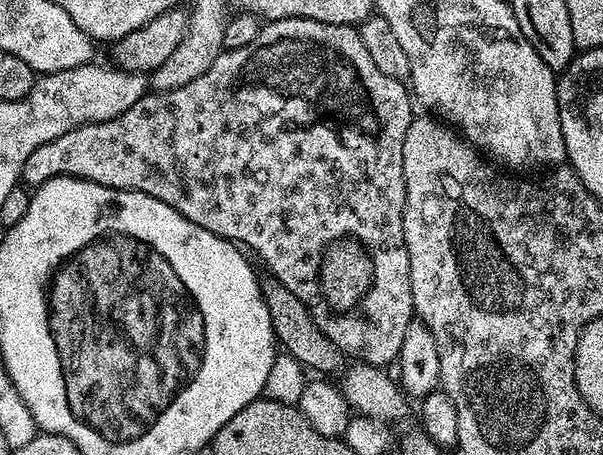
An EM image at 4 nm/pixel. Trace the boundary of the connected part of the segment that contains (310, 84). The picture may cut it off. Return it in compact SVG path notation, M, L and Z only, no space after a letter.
M274 19L266 22L262 26L260 33L247 45L230 47L222 51L219 57L215 57L211 69L207 69L207 73L203 73L203 77L195 77L195 81L191 81L179 89L147 93L142 99L135 101L135 105L131 105L131 109L127 109L127 113L119 113L119 117L111 117L111 121L85 123L82 127L76 127L67 133L63 133L63 137L55 137L55 141L47 141L43 145L39 145L39 149L35 149L35 153L31 153L31 157L27 157L27 161L23 161L21 179L33 189L40 187L42 183L51 181L55 177L66 175L67 177L75 177L76 179L95 181L104 187L114 187L115 189L123 189L124 191L142 191L159 201L163 201L167 205L171 205L171 209L175 209L180 215L187 217L187 221L191 221L195 225L199 225L219 237L230 240L234 244L242 245L241 243L246 243L269 266L268 274L272 278L279 280L283 285L287 285L287 289L291 289L291 293L295 297L299 297L299 301L303 301L303 305L309 307L309 312L313 314L315 325L319 325L319 329L323 329L325 336L331 341L335 341L335 345L342 353L348 356L348 358L350 355L353 361L357 363L367 363L370 367L385 369L388 368L387 365L392 359L394 362L400 356L401 346L403 345L403 333L407 333L410 323L414 322L415 319L413 298L411 297L411 277L409 276L409 254L405 248L405 238L403 237L403 209L405 208L403 137L407 137L407 129L411 125L413 118L415 118L415 110L413 111L412 102L414 103L414 100L411 98L410 88L400 79L387 77L387 73L382 73L375 66L375 61L371 61L371 53L367 53L367 48L363 46L361 32L356 26L327 25L323 21L311 21L310 19Z

